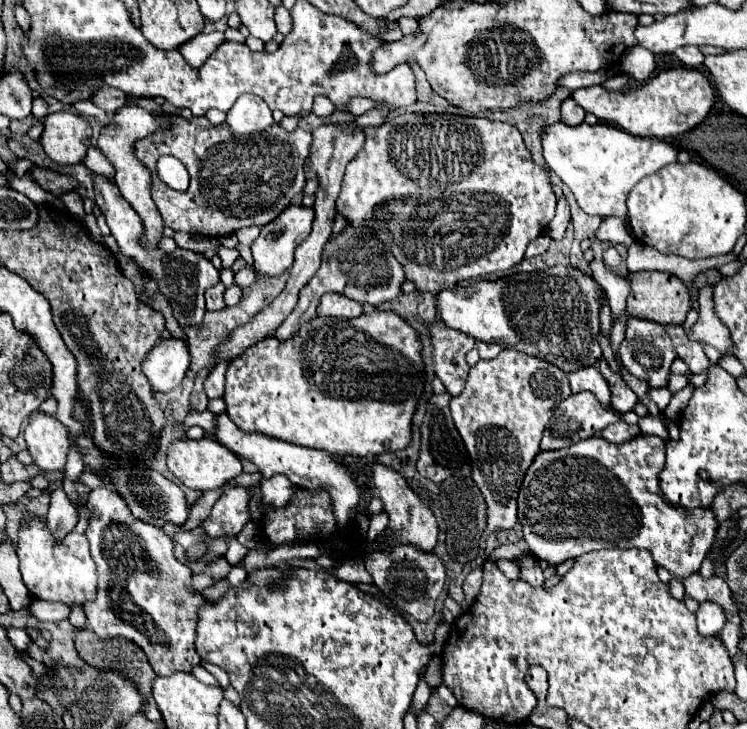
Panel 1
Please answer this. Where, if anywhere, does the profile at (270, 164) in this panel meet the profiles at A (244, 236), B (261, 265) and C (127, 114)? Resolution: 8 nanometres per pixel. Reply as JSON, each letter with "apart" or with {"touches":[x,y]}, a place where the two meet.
{"A":{"touches":[248,226]},"B":{"touches":[276,217]},"C":{"touches":[149,167]}}

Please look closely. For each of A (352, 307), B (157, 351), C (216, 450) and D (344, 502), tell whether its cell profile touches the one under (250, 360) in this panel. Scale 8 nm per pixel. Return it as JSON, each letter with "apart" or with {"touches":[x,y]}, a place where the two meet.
{"A":{"touches":[339,318]},"B":"apart","C":"apart","D":{"touches":[276,438]}}

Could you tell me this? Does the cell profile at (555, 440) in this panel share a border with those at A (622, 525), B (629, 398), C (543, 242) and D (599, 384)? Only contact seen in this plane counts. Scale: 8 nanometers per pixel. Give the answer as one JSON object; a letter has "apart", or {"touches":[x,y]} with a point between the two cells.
{"A":{"touches":[570,444]},"B":{"touches":[615,409]},"C":"apart","D":{"touches":[594,395]}}

